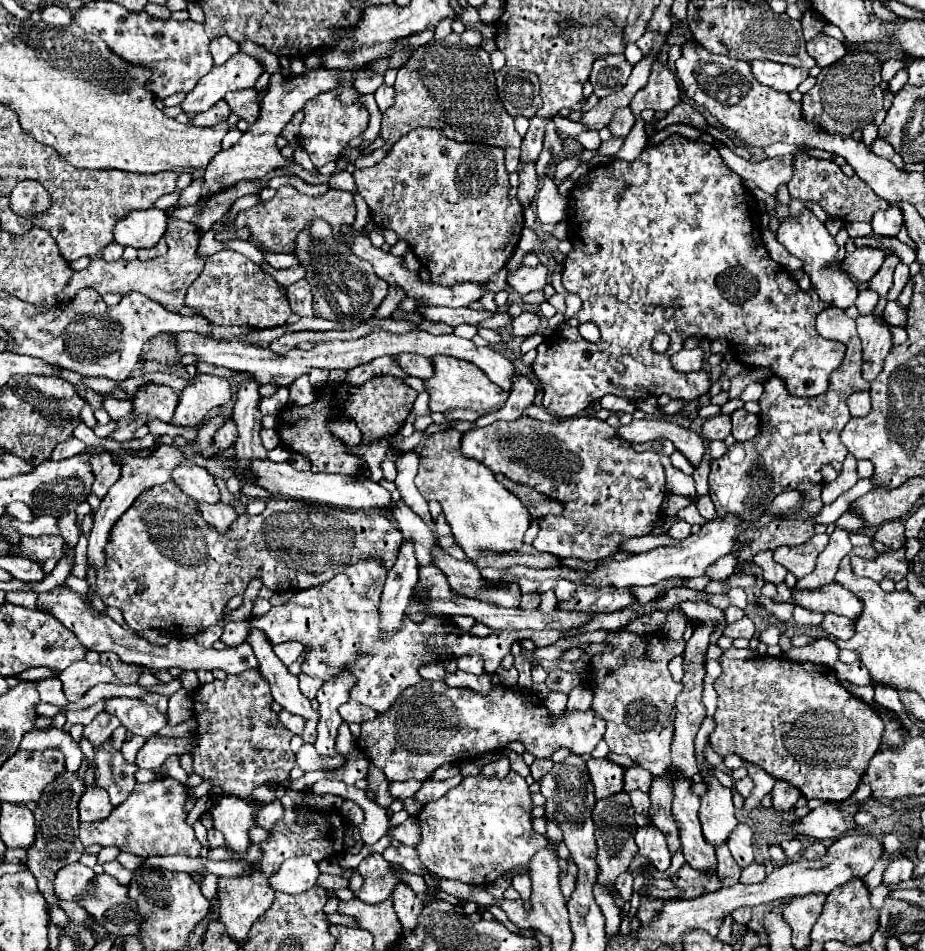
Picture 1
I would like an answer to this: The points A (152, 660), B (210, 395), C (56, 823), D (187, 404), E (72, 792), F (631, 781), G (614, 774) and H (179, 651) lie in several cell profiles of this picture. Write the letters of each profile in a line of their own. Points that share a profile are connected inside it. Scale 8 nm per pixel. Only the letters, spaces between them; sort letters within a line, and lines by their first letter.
A H
B D
C E
F
G

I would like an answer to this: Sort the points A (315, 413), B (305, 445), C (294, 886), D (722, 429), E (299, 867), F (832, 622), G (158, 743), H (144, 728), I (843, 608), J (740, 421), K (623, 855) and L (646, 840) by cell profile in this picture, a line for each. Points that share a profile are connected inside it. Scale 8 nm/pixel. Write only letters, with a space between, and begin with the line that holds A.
A B
C E
D
F
G
H
I
J
K
L

